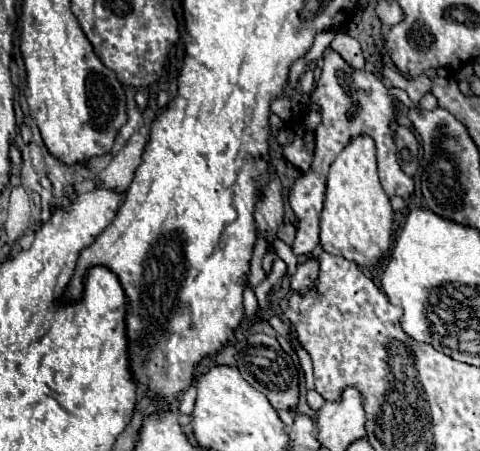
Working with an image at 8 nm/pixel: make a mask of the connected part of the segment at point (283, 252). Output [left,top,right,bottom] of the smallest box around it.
[272,239,296,277]

